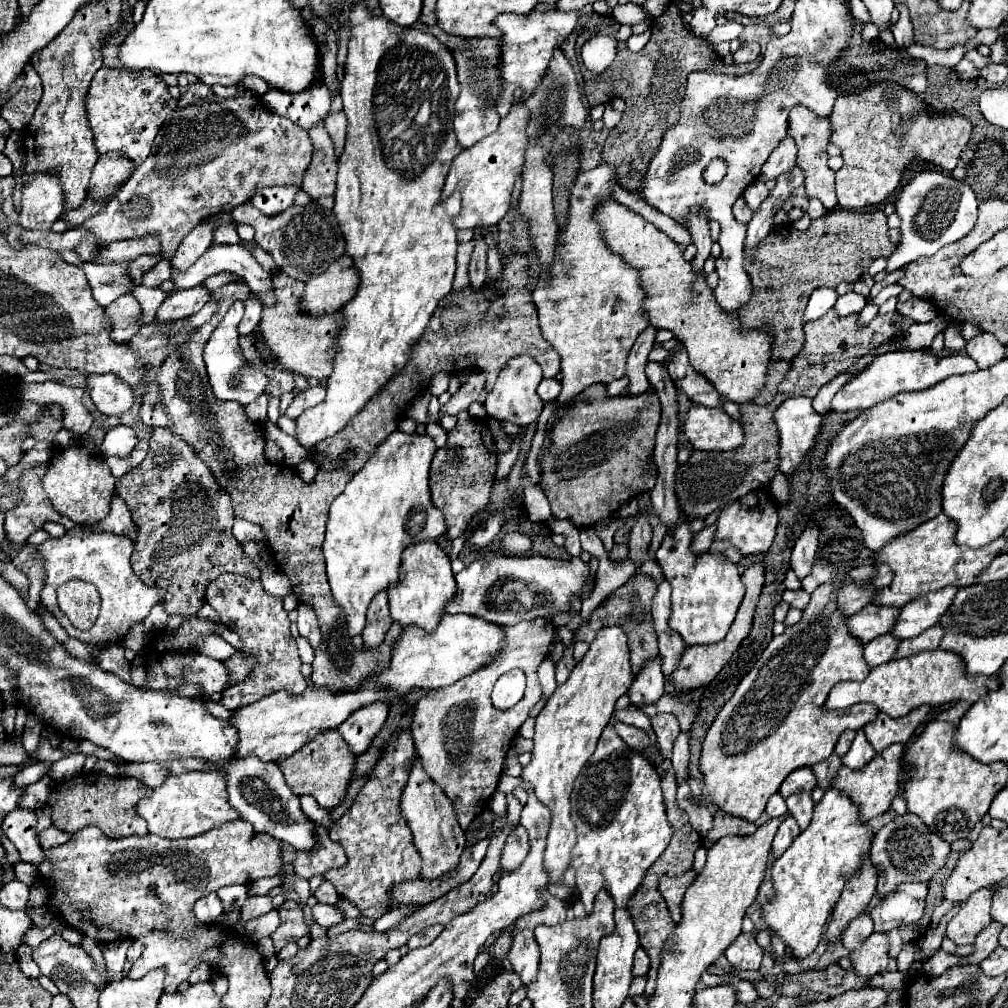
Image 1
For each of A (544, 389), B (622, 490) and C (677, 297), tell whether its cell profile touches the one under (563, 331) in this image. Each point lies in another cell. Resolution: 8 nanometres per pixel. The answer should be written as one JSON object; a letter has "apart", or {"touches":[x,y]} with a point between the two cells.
{"A":{"touches":[560,391]},"B":{"touches":[581,392]},"C":{"touches":[622,257]}}

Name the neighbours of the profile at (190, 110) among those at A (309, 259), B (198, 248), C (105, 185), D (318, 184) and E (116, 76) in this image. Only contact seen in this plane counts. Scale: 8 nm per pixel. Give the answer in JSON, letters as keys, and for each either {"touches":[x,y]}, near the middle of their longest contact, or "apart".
{"A":{"touches":[239,204]},"B":{"touches":[184,237]},"C":{"touches":[130,175]},"D":{"touches":[310,159]},"E":{"touches":[156,134]}}

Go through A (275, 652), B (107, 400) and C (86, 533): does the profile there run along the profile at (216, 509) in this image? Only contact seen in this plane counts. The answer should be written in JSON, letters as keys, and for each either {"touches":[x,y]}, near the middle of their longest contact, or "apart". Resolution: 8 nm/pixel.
{"A":{"touches":[227,572]},"B":"apart","C":{"touches":[140,578]}}

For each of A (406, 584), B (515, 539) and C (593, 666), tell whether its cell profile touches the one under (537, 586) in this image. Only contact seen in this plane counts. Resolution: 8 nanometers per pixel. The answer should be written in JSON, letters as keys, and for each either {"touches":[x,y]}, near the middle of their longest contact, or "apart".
{"A":{"touches":[453,596]},"B":{"touches":[517,554]},"C":"apart"}

